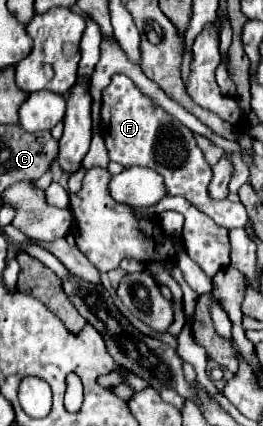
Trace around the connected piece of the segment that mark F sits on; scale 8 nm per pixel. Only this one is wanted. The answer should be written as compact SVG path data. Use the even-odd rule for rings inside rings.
M115 74L111 84L101 92L101 132L105 136L109 158L113 162L119 162L123 168L153 168L165 178L165 188L169 196L187 198L217 224L231 224L229 228L245 226L247 212L241 202L213 200L209 196L211 166L195 144L191 130L179 124L163 108L155 106L147 96L143 96L135 82L125 74Z

